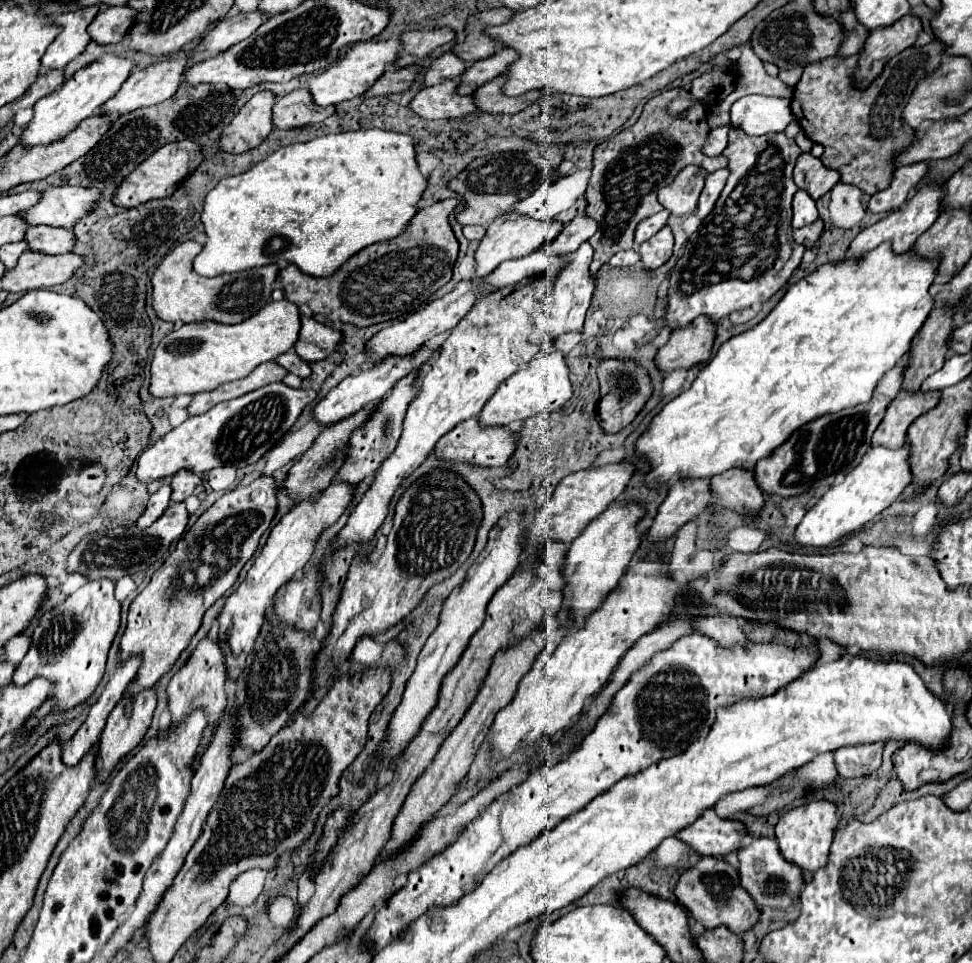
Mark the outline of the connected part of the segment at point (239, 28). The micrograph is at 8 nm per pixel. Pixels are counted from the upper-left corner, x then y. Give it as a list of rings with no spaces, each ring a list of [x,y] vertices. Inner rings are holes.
[[[257,12],[227,16],[201,38],[199,46],[209,54],[221,54],[233,44],[239,44],[241,40],[249,38],[261,24],[263,18]]]

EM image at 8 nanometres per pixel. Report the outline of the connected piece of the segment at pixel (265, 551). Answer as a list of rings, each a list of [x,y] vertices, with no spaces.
[[[331,480],[331,484],[321,490],[315,500],[299,500],[297,506],[293,506],[281,522],[271,530],[267,544],[261,548],[259,556],[255,558],[251,570],[247,572],[247,578],[241,582],[241,586],[227,598],[221,614],[219,614],[219,638],[225,640],[229,646],[227,654],[227,676],[233,680],[237,674],[241,674],[243,666],[247,664],[247,656],[251,654],[255,640],[259,636],[259,630],[265,622],[265,614],[269,610],[269,604],[275,596],[275,592],[311,558],[315,550],[315,542],[327,530],[331,524],[339,520],[339,516],[351,506],[353,494],[357,486]]]

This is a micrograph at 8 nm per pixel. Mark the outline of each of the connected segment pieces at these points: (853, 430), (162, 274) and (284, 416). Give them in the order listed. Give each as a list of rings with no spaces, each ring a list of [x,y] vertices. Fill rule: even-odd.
[[[901,362],[881,382],[877,382],[877,388],[873,392],[873,398],[867,404],[853,406],[851,410],[841,410],[841,414],[827,414],[821,416],[809,424],[805,424],[773,458],[765,458],[757,462],[755,466],[755,482],[757,486],[767,492],[781,498],[795,498],[799,494],[805,494],[815,488],[831,488],[833,484],[841,482],[845,474],[849,474],[865,456],[869,450],[869,440],[879,426],[885,408],[889,402],[897,396],[901,390]]]
[[[195,240],[183,242],[175,250],[171,250],[153,272],[153,308],[159,318],[169,322],[217,320],[223,324],[237,324],[251,318],[257,310],[261,310],[261,306],[271,300],[271,286],[279,272],[277,264],[217,278],[205,278],[193,270],[193,258],[201,252],[201,248],[203,246]]]
[[[269,384],[237,400],[217,404],[201,416],[191,416],[181,426],[167,432],[153,446],[145,448],[137,458],[137,478],[151,482],[163,476],[171,476],[181,468],[193,472],[209,472],[217,466],[247,466],[255,464],[267,450],[279,442],[301,416],[303,408],[315,400],[315,390],[289,388],[285,384]]]

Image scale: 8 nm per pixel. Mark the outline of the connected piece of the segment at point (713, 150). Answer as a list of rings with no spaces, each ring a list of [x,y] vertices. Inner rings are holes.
[[[729,123],[726,126],[721,126],[709,133],[709,138],[703,147],[703,153],[707,156],[717,156],[722,154],[728,144],[728,132],[732,128]]]

